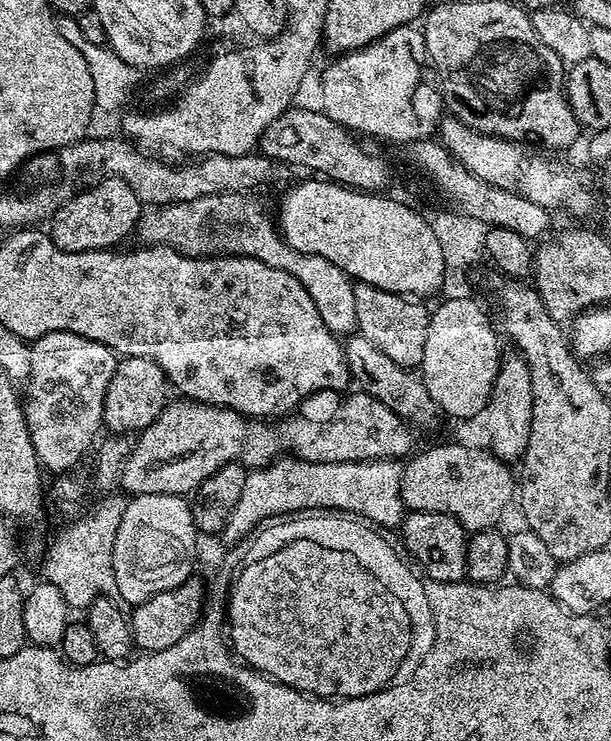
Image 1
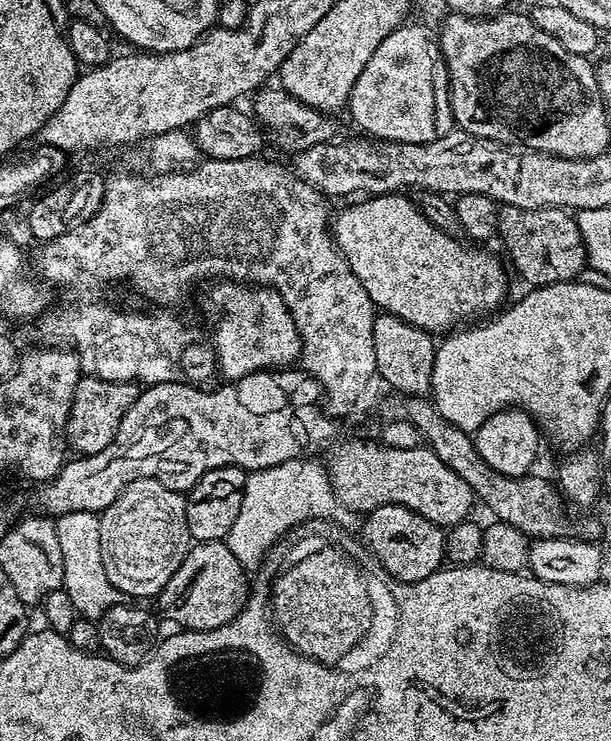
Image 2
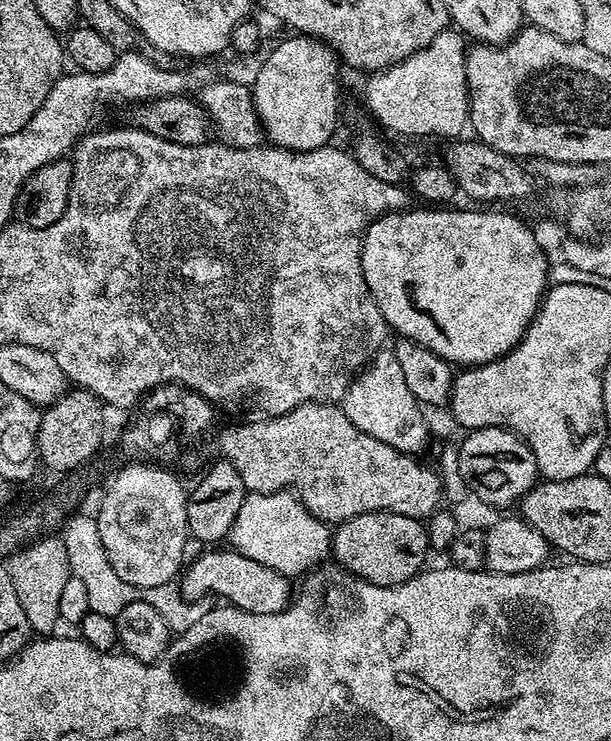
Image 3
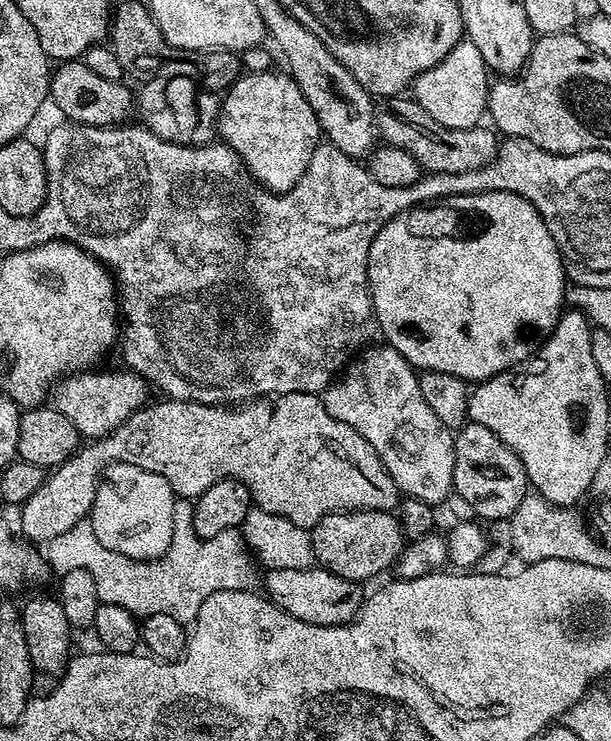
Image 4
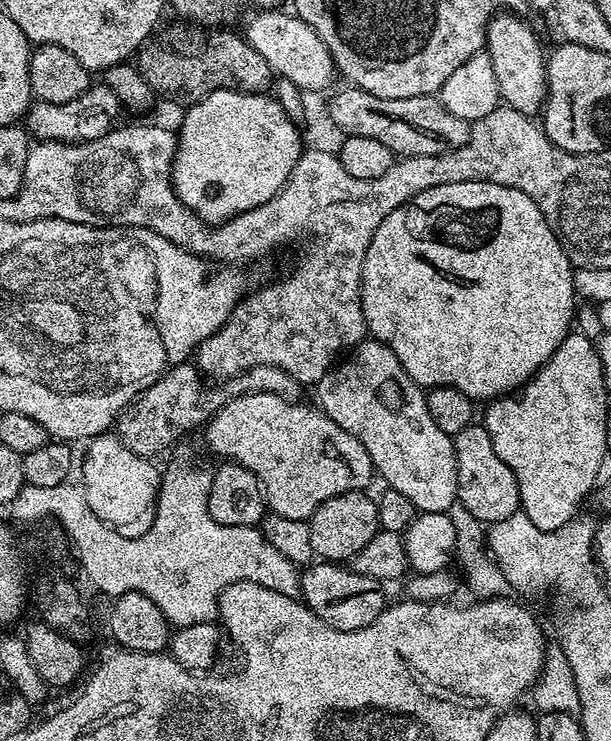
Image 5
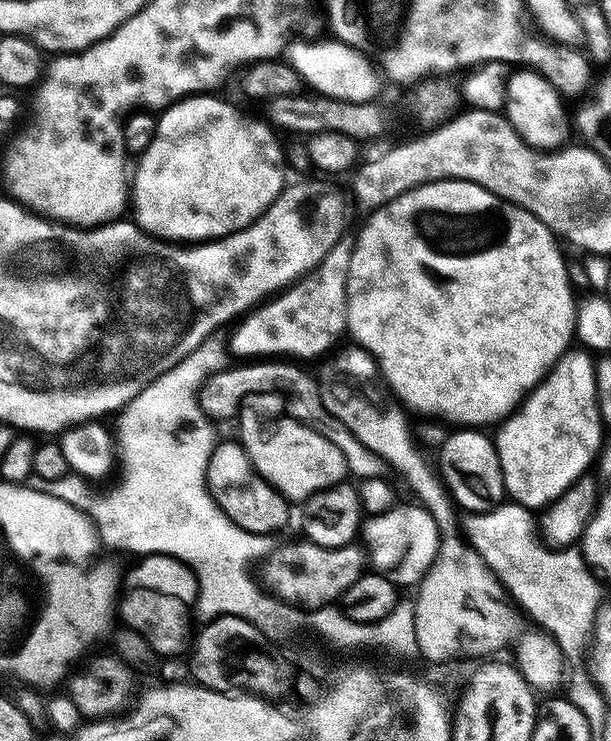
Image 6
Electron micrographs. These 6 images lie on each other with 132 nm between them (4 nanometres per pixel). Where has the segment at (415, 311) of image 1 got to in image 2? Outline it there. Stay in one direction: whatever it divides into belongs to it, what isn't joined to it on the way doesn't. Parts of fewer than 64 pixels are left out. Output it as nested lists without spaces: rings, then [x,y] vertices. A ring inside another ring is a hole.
[[[377,315],[374,322],[376,376],[384,379],[394,391],[401,392],[401,397],[427,397],[431,393],[437,347],[433,333],[422,330],[397,316]]]

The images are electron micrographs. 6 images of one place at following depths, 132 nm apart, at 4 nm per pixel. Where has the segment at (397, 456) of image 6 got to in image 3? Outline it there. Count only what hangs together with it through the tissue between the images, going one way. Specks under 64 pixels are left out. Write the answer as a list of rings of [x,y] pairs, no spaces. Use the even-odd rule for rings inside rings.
[[[381,350],[368,361],[363,371],[357,375],[346,390],[342,407],[346,418],[350,418],[350,422],[354,422],[354,426],[358,426],[358,430],[370,434],[370,438],[378,438],[382,442],[386,442],[386,446],[394,446],[394,450],[420,454],[420,451],[428,444],[428,424],[424,421],[425,409],[417,404],[414,394],[410,394],[410,386],[406,386],[406,377],[402,374],[395,351]]]

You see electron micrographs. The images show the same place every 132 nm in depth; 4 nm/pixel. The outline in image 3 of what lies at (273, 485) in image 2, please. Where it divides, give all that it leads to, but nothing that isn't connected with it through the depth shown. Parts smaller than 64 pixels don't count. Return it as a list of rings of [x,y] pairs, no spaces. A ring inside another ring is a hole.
[[[291,491],[282,492],[248,492],[242,502],[242,510],[238,510],[238,518],[234,518],[234,526],[230,529],[227,539],[231,547],[245,555],[260,562],[263,566],[276,570],[278,574],[289,578],[300,578],[305,573],[321,562],[327,561],[332,546],[333,529],[325,521],[320,520],[300,501],[299,495]]]

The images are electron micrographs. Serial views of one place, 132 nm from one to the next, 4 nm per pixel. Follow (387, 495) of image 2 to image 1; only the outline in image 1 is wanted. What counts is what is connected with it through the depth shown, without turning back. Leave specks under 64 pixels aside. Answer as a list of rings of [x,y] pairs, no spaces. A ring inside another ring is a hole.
[[[436,444],[425,452],[418,452],[407,461],[408,465],[406,463],[403,465],[400,474],[400,497],[405,509],[413,512],[446,514],[460,523],[469,534],[487,528],[496,528],[499,525],[498,522],[503,518],[508,503],[511,500],[513,503],[518,492],[517,477],[515,475],[512,477],[512,472],[508,469],[511,467],[505,461],[499,456],[492,455],[491,451],[484,446],[467,448],[464,444]]]

